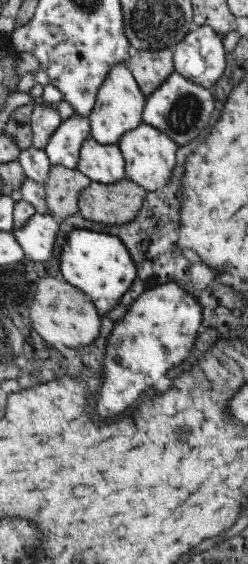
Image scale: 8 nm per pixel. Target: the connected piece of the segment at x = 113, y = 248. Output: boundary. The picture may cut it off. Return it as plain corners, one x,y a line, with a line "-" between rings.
79,228
70,231
62,245
60,272
69,284
91,297
101,315
108,314
111,308
119,304
121,296
127,288
131,288
137,276
135,262
117,236

